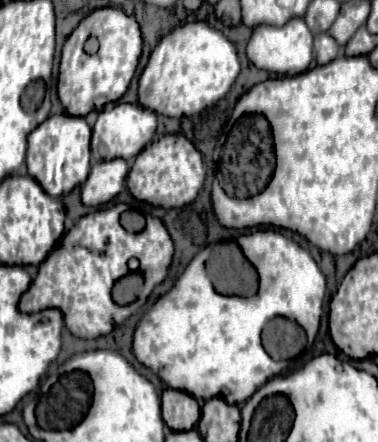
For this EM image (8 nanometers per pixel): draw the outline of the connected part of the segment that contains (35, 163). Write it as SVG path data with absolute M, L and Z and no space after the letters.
M54 114L44 120L30 136L26 164L28 174L54 198L68 194L72 188L80 186L88 178L90 168L92 130L86 124L82 116L70 116L70 114Z

